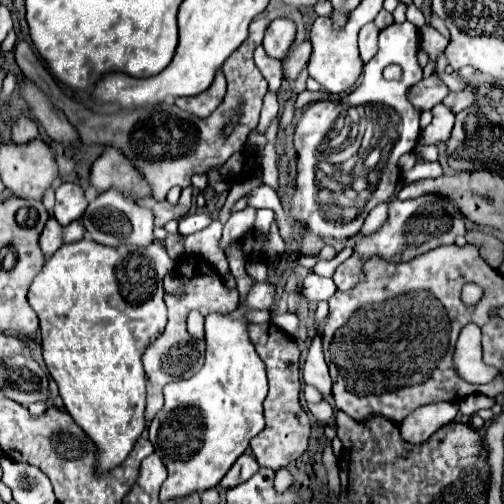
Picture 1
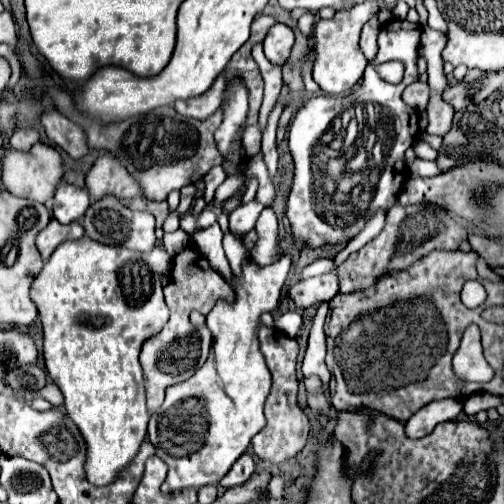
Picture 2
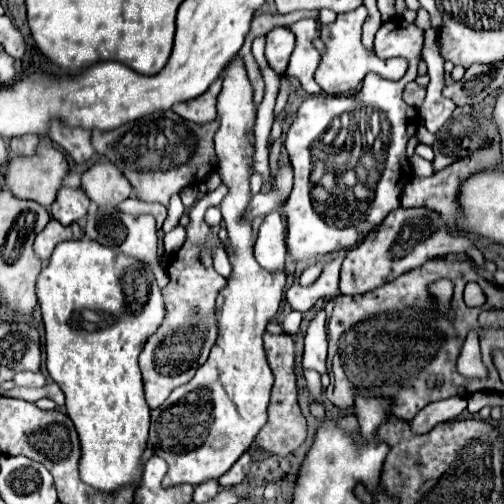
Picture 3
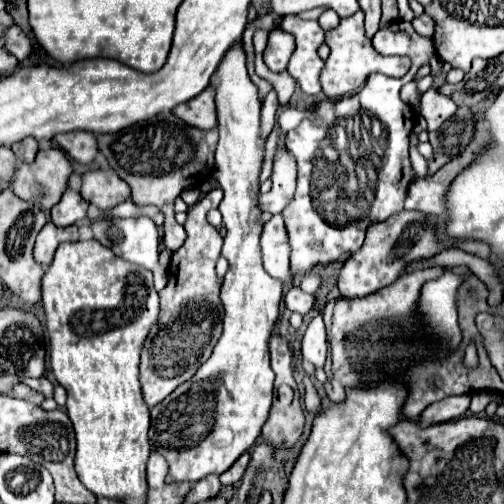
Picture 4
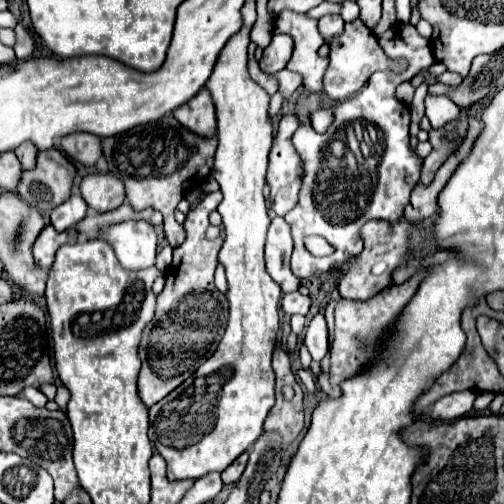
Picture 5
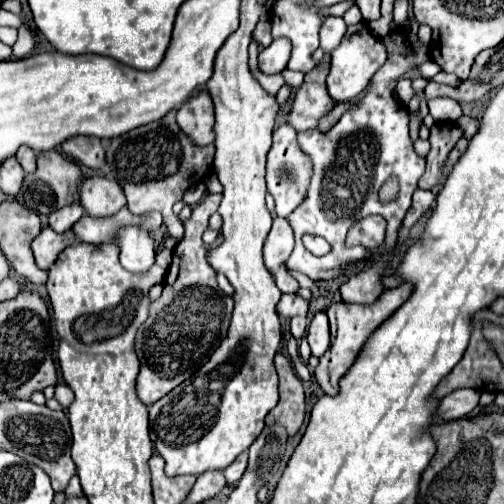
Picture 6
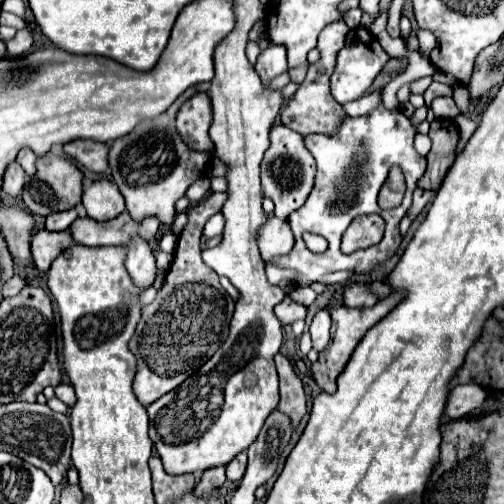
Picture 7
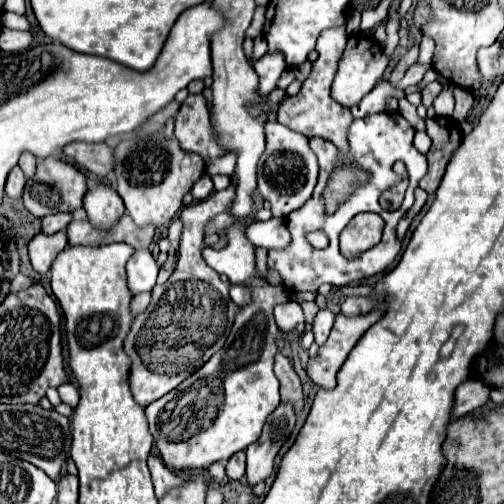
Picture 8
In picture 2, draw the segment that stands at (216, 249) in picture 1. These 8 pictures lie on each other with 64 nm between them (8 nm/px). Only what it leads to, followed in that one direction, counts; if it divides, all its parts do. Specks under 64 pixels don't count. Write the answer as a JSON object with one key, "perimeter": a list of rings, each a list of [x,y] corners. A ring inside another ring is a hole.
{"perimeter":[[[212,224],[210,228],[204,228],[196,234],[192,234],[190,244],[210,260],[210,266],[224,280],[232,280],[232,270],[230,270],[228,258],[226,258],[224,248],[222,248],[222,230],[220,230],[218,224]]]}

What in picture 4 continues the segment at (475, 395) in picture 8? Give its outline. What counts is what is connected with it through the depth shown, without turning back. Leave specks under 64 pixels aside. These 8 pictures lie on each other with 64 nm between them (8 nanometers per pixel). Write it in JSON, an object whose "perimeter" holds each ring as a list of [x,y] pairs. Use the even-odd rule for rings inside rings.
{"perimeter":[[[448,396],[440,402],[430,404],[422,412],[420,424],[426,428],[426,426],[438,424],[438,422],[448,422],[448,420],[464,416],[468,412],[468,408],[470,408],[470,396]]]}

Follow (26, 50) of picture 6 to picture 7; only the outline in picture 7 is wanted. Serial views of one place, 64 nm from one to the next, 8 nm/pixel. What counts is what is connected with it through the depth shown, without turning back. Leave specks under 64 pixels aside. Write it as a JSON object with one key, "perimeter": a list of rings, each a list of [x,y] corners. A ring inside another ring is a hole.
{"perimeter":[[[18,30],[16,36],[6,40],[4,44],[6,44],[6,50],[10,56],[24,56],[32,48],[32,34],[30,34],[30,30]]]}

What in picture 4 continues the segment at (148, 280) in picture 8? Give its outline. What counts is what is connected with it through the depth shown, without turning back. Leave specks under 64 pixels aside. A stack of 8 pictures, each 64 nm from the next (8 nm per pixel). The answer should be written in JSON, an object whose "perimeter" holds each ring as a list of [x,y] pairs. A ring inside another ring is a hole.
{"perimeter":[[[108,218],[94,222],[90,228],[94,238],[112,248],[118,258],[142,268],[158,264],[158,230],[150,218]]]}

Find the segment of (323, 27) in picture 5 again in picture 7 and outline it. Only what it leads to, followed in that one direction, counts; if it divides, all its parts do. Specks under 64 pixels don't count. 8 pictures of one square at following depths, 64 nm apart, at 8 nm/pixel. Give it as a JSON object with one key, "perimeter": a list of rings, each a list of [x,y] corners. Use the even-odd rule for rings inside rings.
{"perimeter":[[[338,20],[334,24],[328,24],[320,36],[318,36],[318,50],[320,50],[320,60],[310,64],[308,68],[308,74],[306,74],[306,80],[300,84],[298,92],[288,100],[288,104],[282,108],[280,112],[280,120],[284,126],[288,126],[290,130],[302,134],[302,136],[308,136],[308,134],[326,134],[326,136],[332,136],[338,132],[340,124],[346,120],[346,112],[344,108],[332,100],[332,94],[330,94],[330,76],[334,72],[334,66],[336,66],[336,54],[340,48],[344,48],[344,40],[346,40],[346,34],[348,34],[348,26],[344,24],[344,20]]]}

